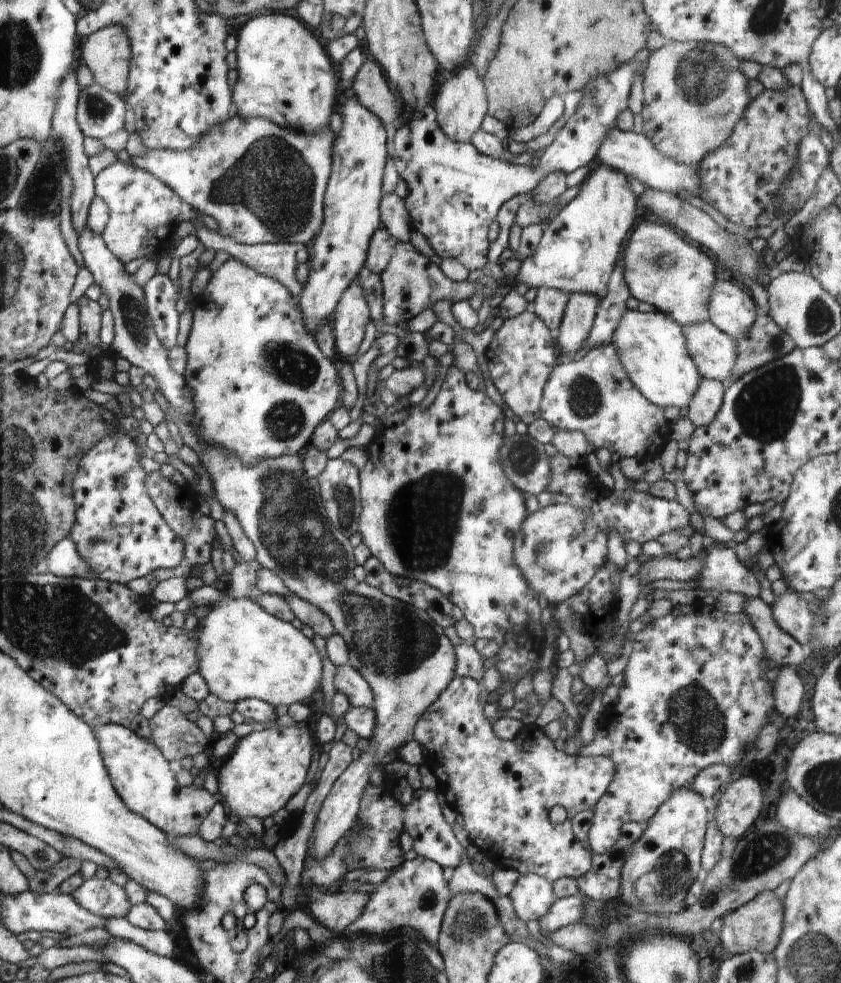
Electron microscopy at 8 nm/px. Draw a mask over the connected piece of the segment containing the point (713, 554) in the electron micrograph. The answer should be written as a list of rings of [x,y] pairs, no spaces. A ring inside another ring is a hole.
[[[714,544],[703,556],[704,568],[696,578],[699,588],[738,593],[750,599],[760,597],[756,574],[737,558],[733,545]]]

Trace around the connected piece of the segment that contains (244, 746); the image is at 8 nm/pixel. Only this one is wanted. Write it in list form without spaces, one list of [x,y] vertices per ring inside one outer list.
[[[299,724],[290,728],[272,728],[262,732],[252,732],[241,738],[237,743],[235,752],[225,760],[225,764],[217,776],[219,794],[222,796],[222,804],[230,817],[240,822],[246,817],[266,819],[273,816],[280,809],[284,809],[288,801],[298,793],[306,783],[306,776],[312,764],[312,755],[316,746],[314,734],[305,724]]]

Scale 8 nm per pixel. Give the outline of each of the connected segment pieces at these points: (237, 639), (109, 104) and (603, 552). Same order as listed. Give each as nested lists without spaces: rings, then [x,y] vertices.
[[[226,598],[211,606],[209,614],[198,624],[199,659],[198,673],[204,677],[211,694],[220,700],[236,703],[245,699],[257,699],[272,707],[308,704],[320,688],[324,675],[322,656],[314,642],[301,630],[265,612],[255,601],[246,598]]]
[[[94,83],[81,88],[77,122],[84,137],[101,141],[125,128],[127,109],[120,95]]]
[[[554,503],[547,508],[529,514],[523,523],[521,532],[514,540],[514,563],[529,583],[536,596],[544,596],[551,607],[580,593],[590,583],[594,574],[607,562],[608,536],[589,514],[571,503]]]

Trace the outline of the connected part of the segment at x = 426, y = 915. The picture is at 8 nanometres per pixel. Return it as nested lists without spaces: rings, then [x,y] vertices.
[[[418,855],[414,860],[405,861],[375,892],[369,894],[363,914],[346,928],[342,936],[347,940],[358,933],[379,936],[393,929],[414,928],[422,933],[430,945],[436,946],[444,914],[452,898],[449,885],[444,880],[443,869],[436,862]]]

